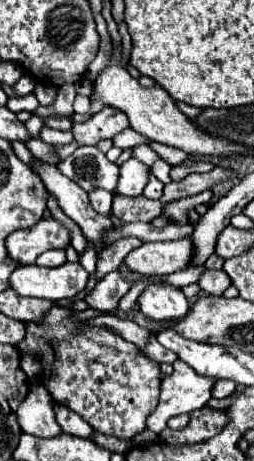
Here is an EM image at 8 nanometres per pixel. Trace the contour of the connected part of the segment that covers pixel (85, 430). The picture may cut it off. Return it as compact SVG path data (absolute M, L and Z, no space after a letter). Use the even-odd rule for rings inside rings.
M54 404L54 414L56 414L56 422L60 424L62 432L76 434L76 436L82 436L82 438L92 438L94 436L94 428L86 426L80 416L70 412L70 408L66 408L62 404Z

